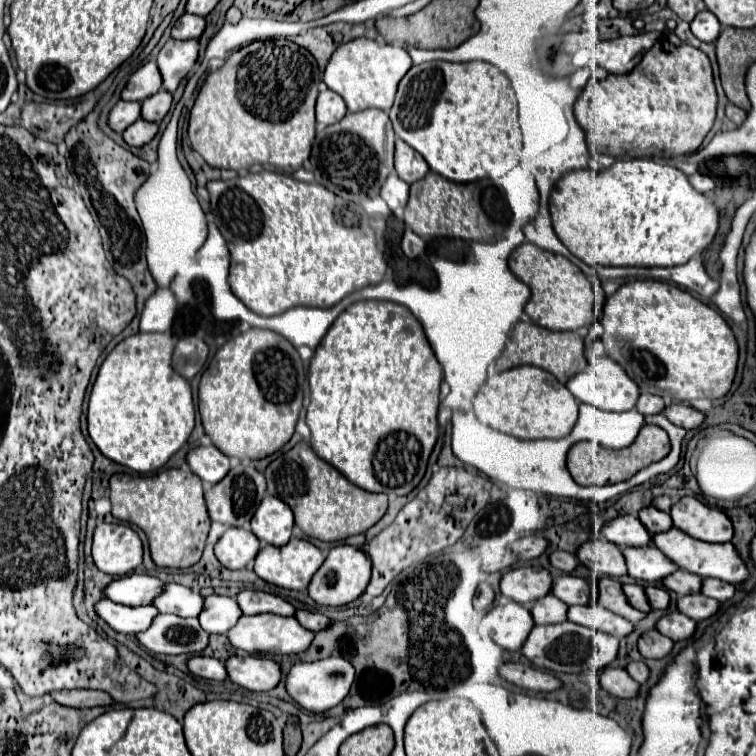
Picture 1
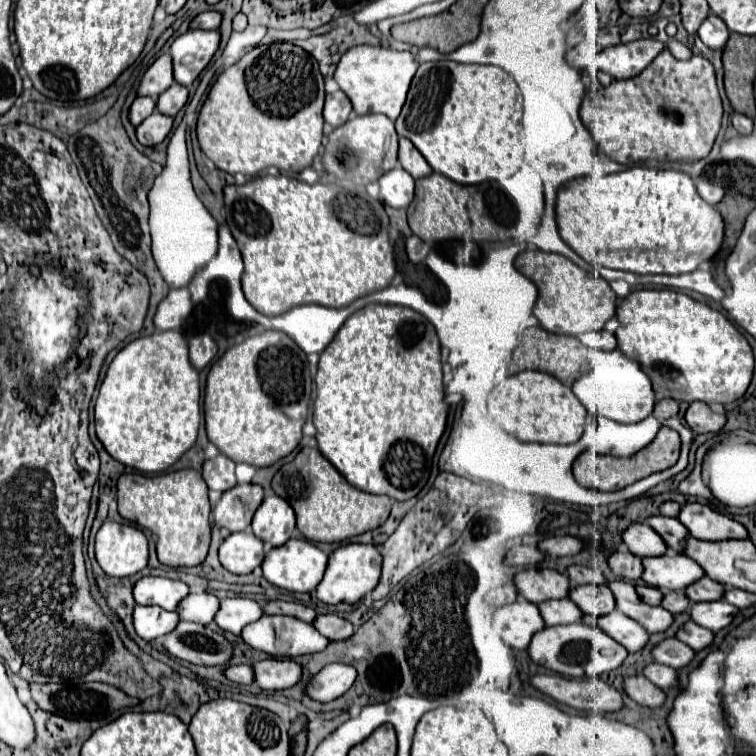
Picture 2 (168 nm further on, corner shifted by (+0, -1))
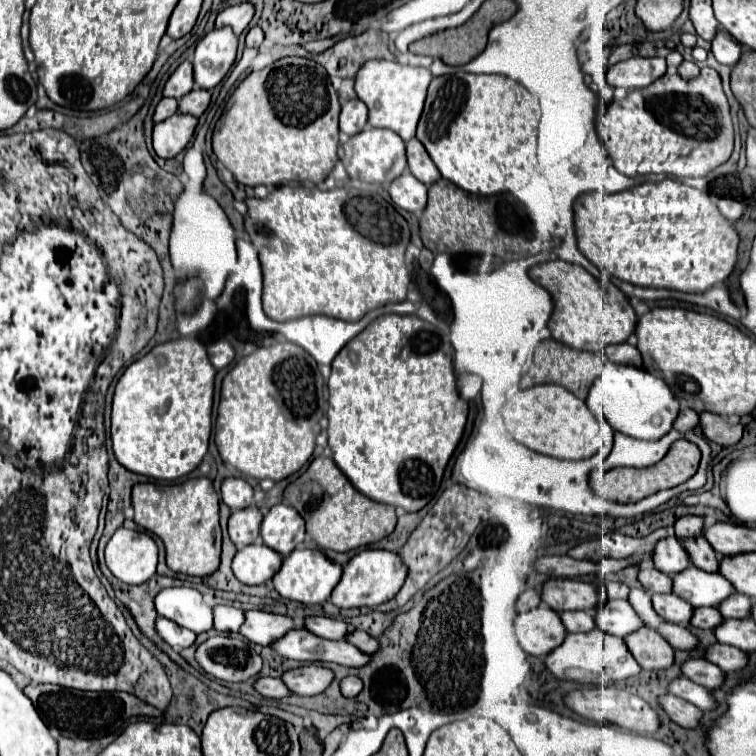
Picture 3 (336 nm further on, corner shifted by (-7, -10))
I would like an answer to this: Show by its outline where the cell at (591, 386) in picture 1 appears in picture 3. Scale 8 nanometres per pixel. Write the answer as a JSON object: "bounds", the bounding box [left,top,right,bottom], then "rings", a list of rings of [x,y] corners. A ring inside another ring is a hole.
{"bounds":[585,362,679,440],"rings":[[[613,362],[605,364],[601,376],[589,389],[585,402],[593,415],[603,414],[613,430],[639,440],[659,440],[665,436],[679,412],[679,404],[663,380],[647,374],[643,368]]]}

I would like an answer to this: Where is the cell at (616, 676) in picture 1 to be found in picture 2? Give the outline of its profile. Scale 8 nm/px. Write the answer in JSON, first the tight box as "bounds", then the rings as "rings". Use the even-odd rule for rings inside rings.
{"bounds":[624,675,666,707],"rings":[[[644,675],[628,677],[624,683],[624,691],[640,705],[646,707],[662,707],[666,701],[666,693],[660,691],[652,681],[648,681]]]}

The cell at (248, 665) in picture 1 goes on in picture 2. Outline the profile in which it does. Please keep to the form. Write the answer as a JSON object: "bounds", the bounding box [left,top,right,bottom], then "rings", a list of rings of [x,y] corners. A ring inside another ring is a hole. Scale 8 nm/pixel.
{"bounds":[254,659,302,689],"rings":[[[266,659],[254,665],[256,685],[262,689],[288,689],[302,679],[302,667],[292,659]]]}

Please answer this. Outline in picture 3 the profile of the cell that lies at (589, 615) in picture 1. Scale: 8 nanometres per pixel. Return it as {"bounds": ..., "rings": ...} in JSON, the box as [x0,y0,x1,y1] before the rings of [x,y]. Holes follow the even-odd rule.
{"bounds":[623,628,673,670],"rings":[[[641,628],[627,634],[623,640],[643,670],[661,670],[673,662],[673,648],[653,630]]]}

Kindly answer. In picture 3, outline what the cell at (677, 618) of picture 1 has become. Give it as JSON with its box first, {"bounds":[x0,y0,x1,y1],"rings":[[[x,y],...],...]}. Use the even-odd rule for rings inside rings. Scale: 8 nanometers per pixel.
{"bounds":[705,642,747,672],"rings":[[[715,642],[705,650],[705,660],[713,662],[725,672],[735,672],[747,664],[747,654],[735,646]]]}

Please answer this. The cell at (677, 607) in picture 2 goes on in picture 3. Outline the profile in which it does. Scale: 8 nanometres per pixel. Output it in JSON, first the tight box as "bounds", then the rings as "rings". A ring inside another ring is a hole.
{"bounds":[691,608,721,628],"rings":[[[695,608],[691,616],[691,626],[695,628],[715,628],[721,622],[721,614],[717,614],[715,608]]]}

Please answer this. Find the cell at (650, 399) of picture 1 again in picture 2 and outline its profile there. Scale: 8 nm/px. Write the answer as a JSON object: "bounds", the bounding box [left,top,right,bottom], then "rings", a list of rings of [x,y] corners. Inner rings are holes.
{"bounds":[654,399,680,421],"rings":[[[658,399],[656,407],[654,407],[654,417],[664,421],[668,417],[678,415],[678,411],[680,411],[680,403],[678,401],[674,401],[674,399]]]}

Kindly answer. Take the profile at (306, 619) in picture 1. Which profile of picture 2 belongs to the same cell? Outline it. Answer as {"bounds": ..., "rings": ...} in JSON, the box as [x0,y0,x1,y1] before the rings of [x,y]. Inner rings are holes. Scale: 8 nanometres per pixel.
{"bounds":[314,615,354,641],"rings":[[[320,615],[316,617],[314,621],[314,627],[324,635],[328,637],[330,641],[342,641],[342,639],[348,639],[354,635],[354,625],[338,615]]]}

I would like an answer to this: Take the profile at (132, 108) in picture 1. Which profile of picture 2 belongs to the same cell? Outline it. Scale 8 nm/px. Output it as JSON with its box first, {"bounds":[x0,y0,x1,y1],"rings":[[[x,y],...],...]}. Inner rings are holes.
{"bounds":[130,97,156,125],"rings":[[[138,97],[132,103],[132,109],[130,109],[130,121],[132,121],[132,125],[140,125],[154,111],[156,111],[156,99],[152,99],[152,97]]]}

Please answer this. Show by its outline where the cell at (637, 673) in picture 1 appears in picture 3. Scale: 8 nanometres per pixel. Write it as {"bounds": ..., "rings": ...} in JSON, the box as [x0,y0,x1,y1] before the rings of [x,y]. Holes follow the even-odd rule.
{"bounds":[667,676,715,710],"rings":[[[679,676],[679,678],[671,680],[671,684],[667,686],[667,690],[669,690],[669,694],[675,694],[675,696],[679,696],[679,698],[691,702],[691,704],[695,704],[701,710],[711,710],[715,706],[715,700],[707,692],[707,688],[691,682],[689,678]]]}

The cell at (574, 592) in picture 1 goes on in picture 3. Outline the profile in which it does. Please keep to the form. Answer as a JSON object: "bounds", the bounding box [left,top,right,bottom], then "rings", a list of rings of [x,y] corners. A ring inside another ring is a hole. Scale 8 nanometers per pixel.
{"bounds":[595,600,643,636],"rings":[[[613,600],[613,606],[607,602],[597,606],[595,622],[599,630],[605,630],[613,636],[625,636],[643,626],[627,600]]]}

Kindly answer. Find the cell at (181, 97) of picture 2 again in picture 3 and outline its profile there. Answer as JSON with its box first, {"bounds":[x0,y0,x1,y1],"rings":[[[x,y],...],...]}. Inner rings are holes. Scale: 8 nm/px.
{"bounds":[179,88,211,118],"rings":[[[195,88],[195,90],[191,90],[189,94],[185,94],[185,96],[179,100],[179,112],[181,112],[181,114],[191,114],[191,116],[199,118],[199,116],[205,112],[205,108],[207,108],[209,98],[211,98],[211,94],[209,94],[207,90]]]}

